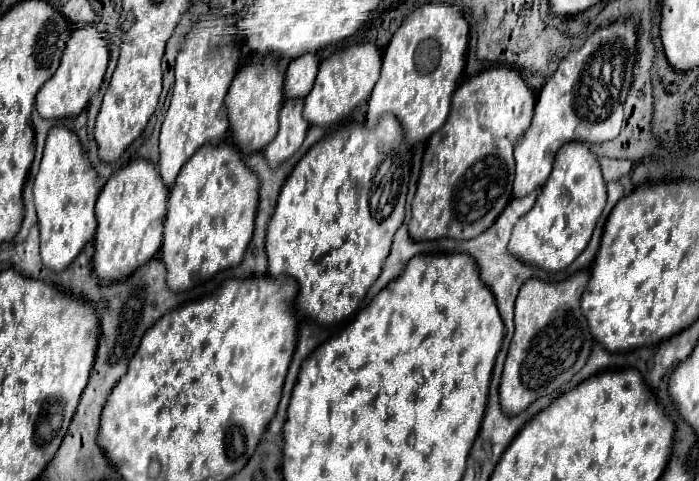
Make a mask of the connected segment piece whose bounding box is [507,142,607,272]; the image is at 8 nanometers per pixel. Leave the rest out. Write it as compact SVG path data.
M563 144L561 152L557 152L557 160L553 162L553 172L537 198L537 204L515 224L507 250L517 260L547 272L565 270L585 250L605 202L607 188L599 162L589 150L589 144Z

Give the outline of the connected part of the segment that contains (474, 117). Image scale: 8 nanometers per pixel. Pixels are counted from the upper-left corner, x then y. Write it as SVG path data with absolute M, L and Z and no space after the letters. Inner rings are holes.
M491 68L471 80L463 82L451 102L451 112L447 122L437 134L429 138L423 168L417 182L417 194L413 198L413 218L409 222L409 234L413 240L437 240L443 236L455 240L471 240L479 236L493 224L493 220L503 212L505 204L511 200L511 188L515 178L515 160L513 148L523 138L525 130L531 124L535 108L535 96L525 84L521 74L513 68Z

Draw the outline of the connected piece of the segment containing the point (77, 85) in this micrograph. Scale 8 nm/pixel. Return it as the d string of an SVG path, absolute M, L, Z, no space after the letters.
M85 26L73 30L67 48L61 58L61 66L37 92L37 112L43 118L73 118L89 104L89 98L99 90L109 62L109 34L97 30L97 26Z

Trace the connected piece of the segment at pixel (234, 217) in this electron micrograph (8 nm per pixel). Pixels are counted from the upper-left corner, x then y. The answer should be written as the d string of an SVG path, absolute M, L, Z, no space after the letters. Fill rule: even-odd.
M229 146L199 148L181 168L169 194L161 260L167 266L167 284L173 292L189 290L221 270L241 264L257 212L257 176Z

